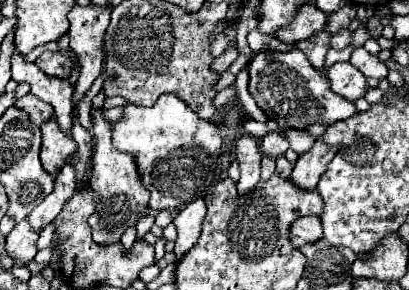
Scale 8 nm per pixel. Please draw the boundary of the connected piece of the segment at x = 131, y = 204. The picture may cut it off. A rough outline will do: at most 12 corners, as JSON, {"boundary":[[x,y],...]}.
{"boundary":[[106,108],[90,110],[96,138],[90,216],[98,244],[118,242],[148,208],[134,154],[112,146]]}

